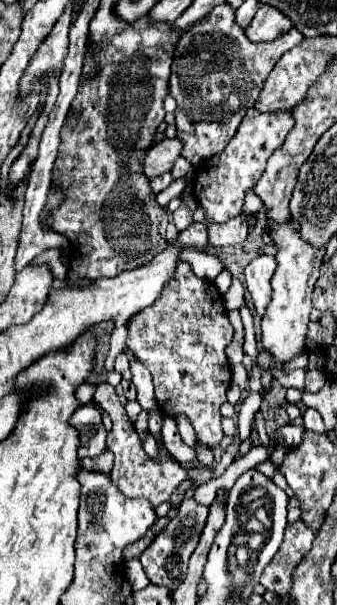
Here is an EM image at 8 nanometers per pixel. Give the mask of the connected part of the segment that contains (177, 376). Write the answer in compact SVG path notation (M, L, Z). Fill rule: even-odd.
M187 262L177 264L177 272L175 272L173 280L163 288L163 292L155 300L155 304L145 308L143 312L137 312L129 320L127 330L129 330L127 346L133 350L133 354L141 360L141 364L153 376L155 398L161 404L159 408L171 416L173 414L189 416L189 420L197 432L199 444L215 448L223 438L219 406L227 400L225 392L231 384L231 364L225 356L225 348L233 340L233 326L227 320L227 312L223 308L223 300L215 288L215 284L197 278Z

